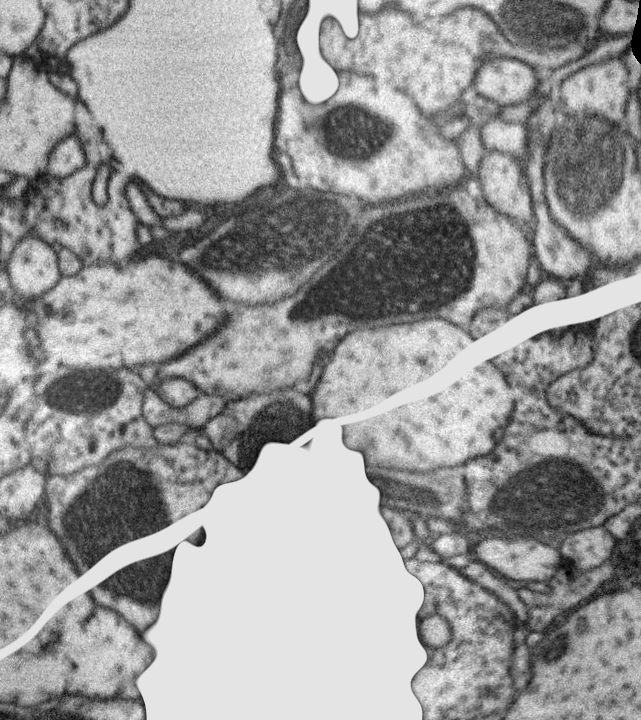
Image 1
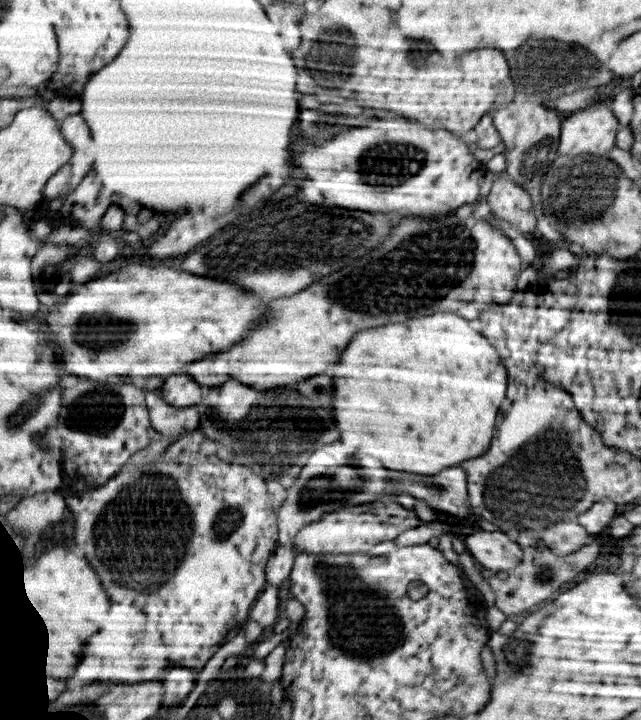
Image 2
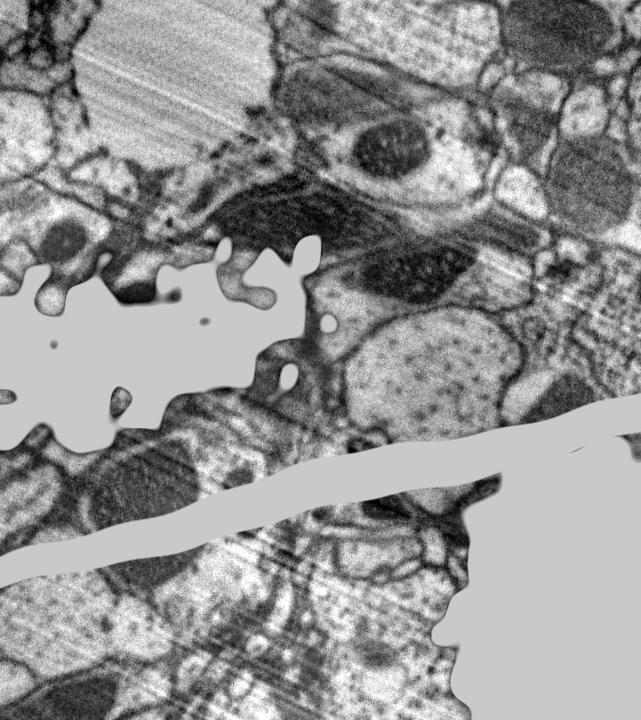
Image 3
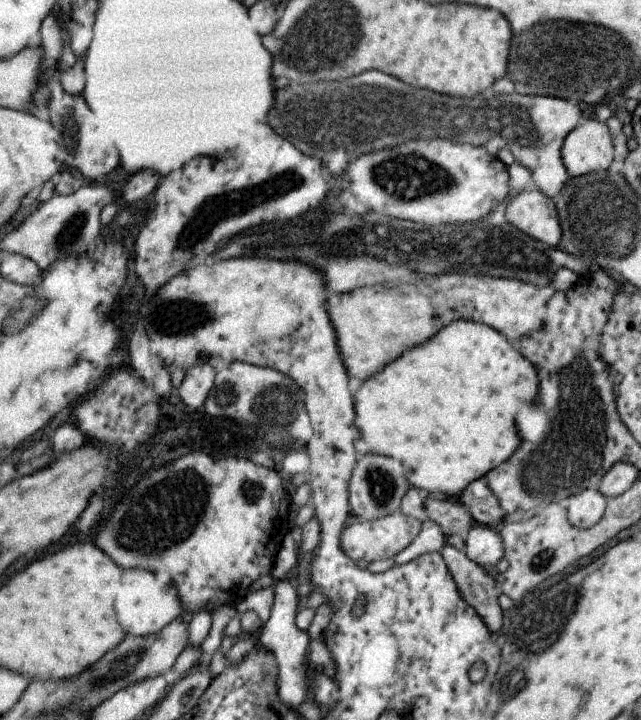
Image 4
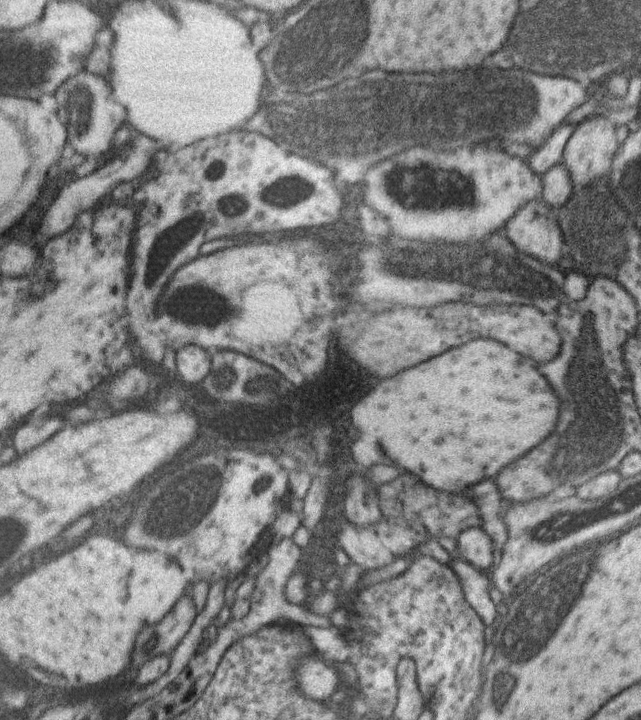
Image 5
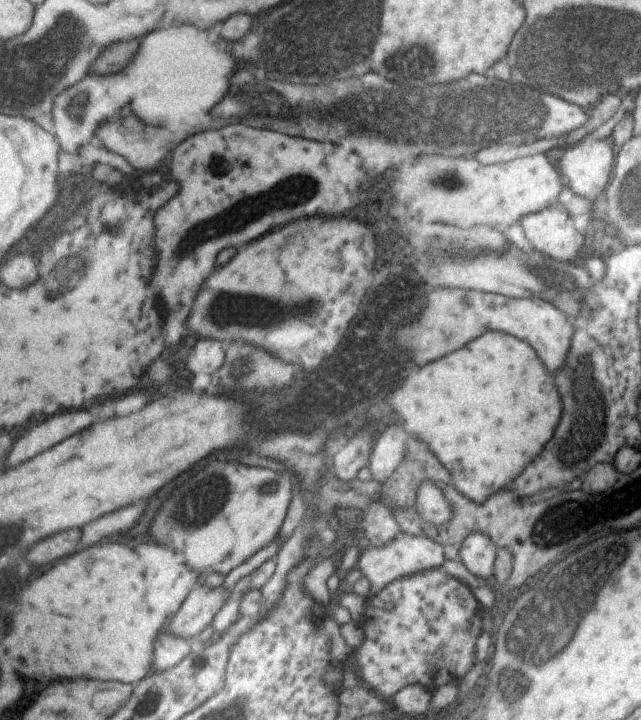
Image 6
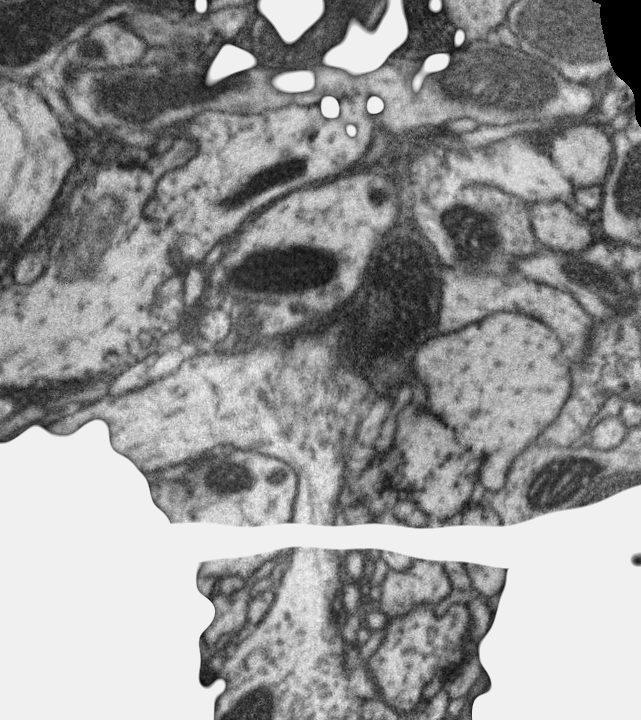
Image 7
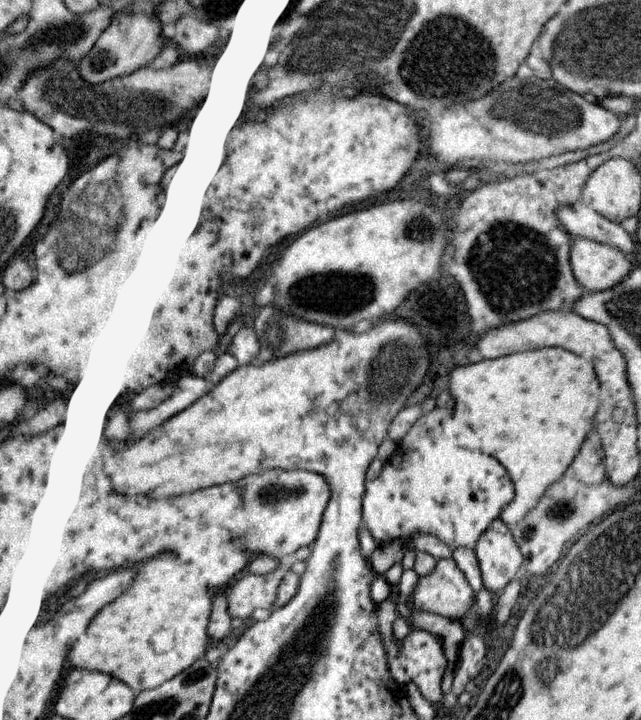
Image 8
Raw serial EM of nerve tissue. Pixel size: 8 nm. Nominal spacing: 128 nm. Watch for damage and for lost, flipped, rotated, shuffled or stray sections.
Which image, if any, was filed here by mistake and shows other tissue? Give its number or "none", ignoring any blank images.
none

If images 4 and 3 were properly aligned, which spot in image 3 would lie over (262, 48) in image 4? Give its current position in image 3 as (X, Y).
(254, 19)

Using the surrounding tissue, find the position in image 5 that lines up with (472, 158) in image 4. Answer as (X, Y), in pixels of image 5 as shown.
(468, 156)

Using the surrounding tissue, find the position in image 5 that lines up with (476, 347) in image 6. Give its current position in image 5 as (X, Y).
(469, 358)

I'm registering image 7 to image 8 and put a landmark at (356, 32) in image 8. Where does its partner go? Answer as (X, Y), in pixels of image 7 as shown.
(334, 1)

